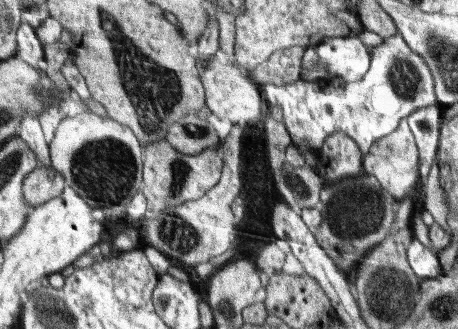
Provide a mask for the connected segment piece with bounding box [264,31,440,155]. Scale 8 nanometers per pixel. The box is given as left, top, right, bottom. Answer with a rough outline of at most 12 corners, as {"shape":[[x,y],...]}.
{"shape":[[398,31],[362,79],[266,83],[292,138],[340,130],[364,155],[418,108],[432,69]]}

